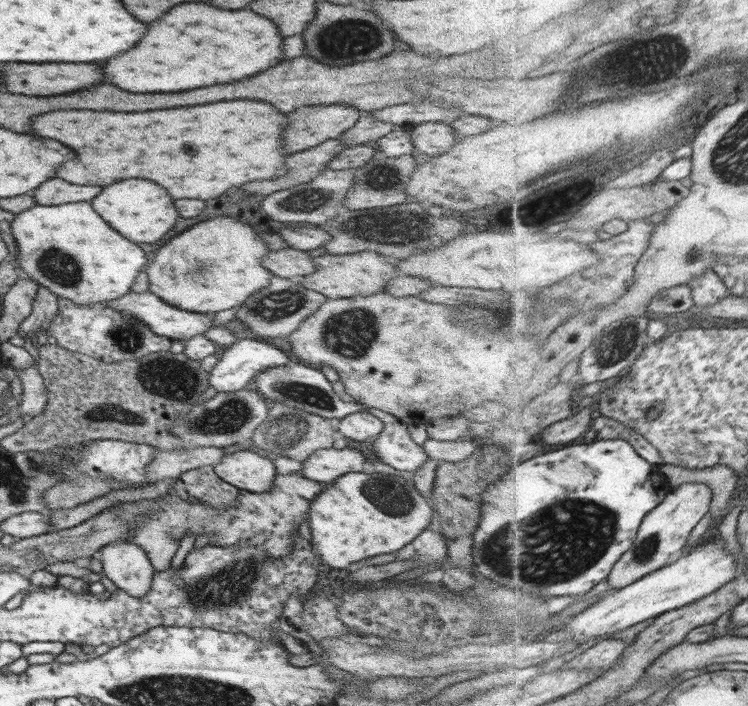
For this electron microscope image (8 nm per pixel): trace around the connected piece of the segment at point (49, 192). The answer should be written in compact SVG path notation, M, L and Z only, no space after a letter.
M59 178L45 180L41 186L33 190L33 200L39 206L57 206L67 202L85 202L99 194L95 186L71 186Z

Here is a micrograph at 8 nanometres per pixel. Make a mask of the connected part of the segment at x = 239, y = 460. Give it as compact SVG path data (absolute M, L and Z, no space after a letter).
M241 450L223 456L212 470L220 480L239 491L262 493L271 489L276 476L270 461L269 457L261 458L255 452Z

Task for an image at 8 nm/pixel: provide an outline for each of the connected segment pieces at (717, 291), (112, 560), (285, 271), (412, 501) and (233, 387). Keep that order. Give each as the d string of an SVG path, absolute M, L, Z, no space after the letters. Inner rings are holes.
M707 271L701 277L697 277L689 282L688 285L693 290L693 300L696 302L696 307L705 308L732 294L727 284L721 278L715 271Z
M115 543L99 549L102 573L116 588L121 588L131 598L141 598L151 590L152 566L137 546Z
M285 247L269 251L259 259L259 264L272 276L285 279L300 279L313 272L313 258L303 250Z
M347 472L325 486L309 503L311 540L315 542L319 556L327 566L341 568L345 572L351 562L359 562L377 554L394 553L395 550L410 544L425 528L432 527L434 510L411 485L409 478L394 479L395 484L401 484L395 488L387 486L391 482L384 481L383 478L385 474L378 472ZM361 490L364 494L361 494Z
M255 338L236 340L226 347L215 366L208 372L209 379L207 379L207 382L209 382L209 388L213 388L217 393L233 393L248 387L255 375L262 370L289 364L289 357L280 350L280 347L279 342L275 341L269 342Z

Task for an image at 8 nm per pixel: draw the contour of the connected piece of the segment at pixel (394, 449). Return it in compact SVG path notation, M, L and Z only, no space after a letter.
M376 409L372 410L371 414L384 423L382 432L370 440L371 452L375 454L379 463L407 475L414 473L417 467L429 461L422 446L410 440L406 425L393 415Z

